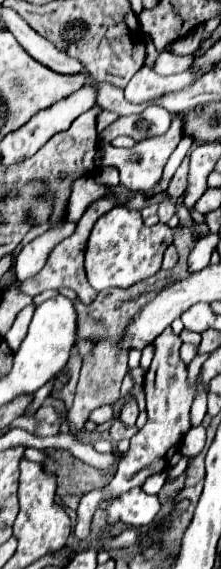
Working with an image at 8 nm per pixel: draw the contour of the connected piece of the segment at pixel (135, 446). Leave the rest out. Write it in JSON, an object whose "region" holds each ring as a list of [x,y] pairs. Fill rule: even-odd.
{"region":[[[171,328],[163,330],[163,334],[159,334],[159,338],[155,338],[155,342],[151,342],[155,356],[153,356],[149,370],[145,372],[145,384],[143,384],[149,420],[143,426],[143,430],[131,438],[131,448],[125,454],[125,458],[121,460],[115,478],[105,488],[87,492],[81,498],[79,508],[77,508],[79,520],[75,526],[77,538],[81,538],[81,540],[87,538],[91,516],[105,500],[117,498],[117,494],[123,494],[135,486],[143,486],[147,476],[165,470],[169,466],[169,454],[173,456],[179,450],[183,434],[191,428],[189,410],[191,410],[191,402],[195,398],[195,388],[189,388],[189,384],[187,384],[187,364],[183,364],[183,360],[179,358],[179,346],[181,346],[181,338],[175,336]]]}

